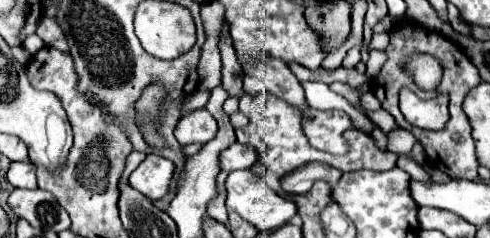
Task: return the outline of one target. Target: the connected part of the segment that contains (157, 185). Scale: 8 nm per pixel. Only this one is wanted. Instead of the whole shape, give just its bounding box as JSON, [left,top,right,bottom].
[128,154,174,200]

